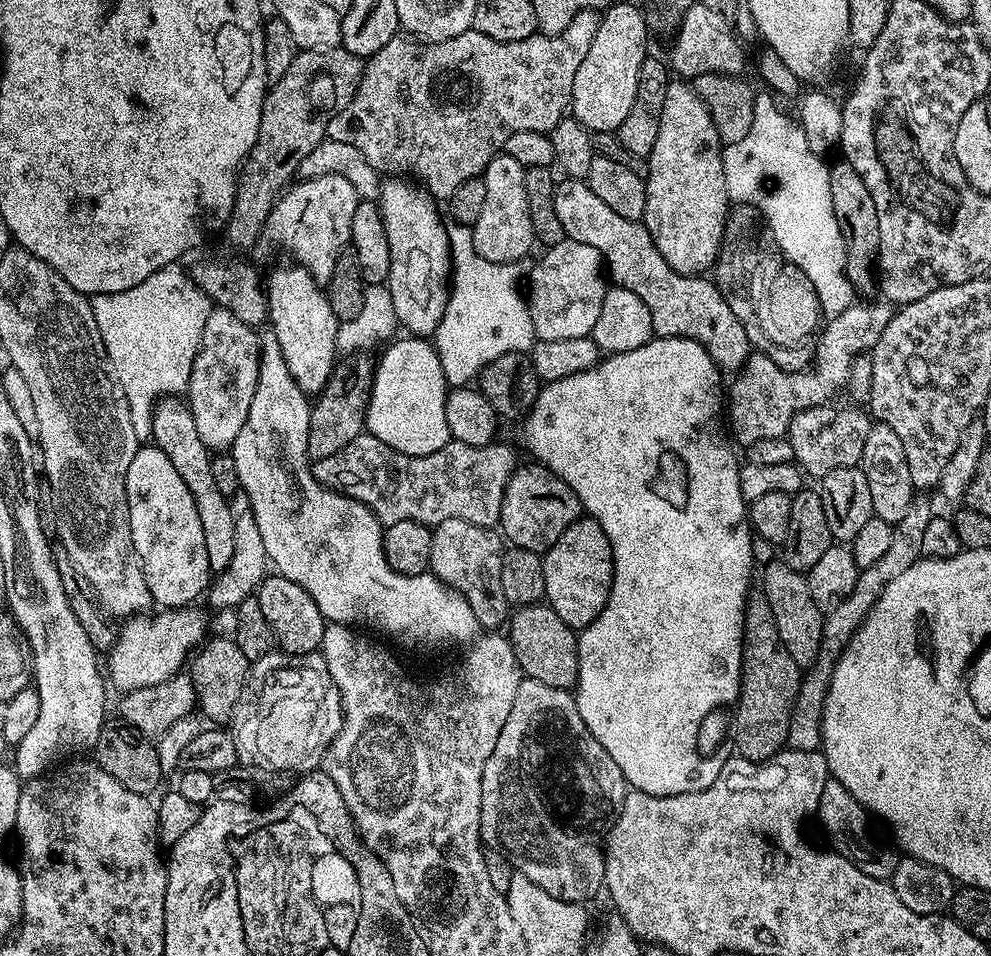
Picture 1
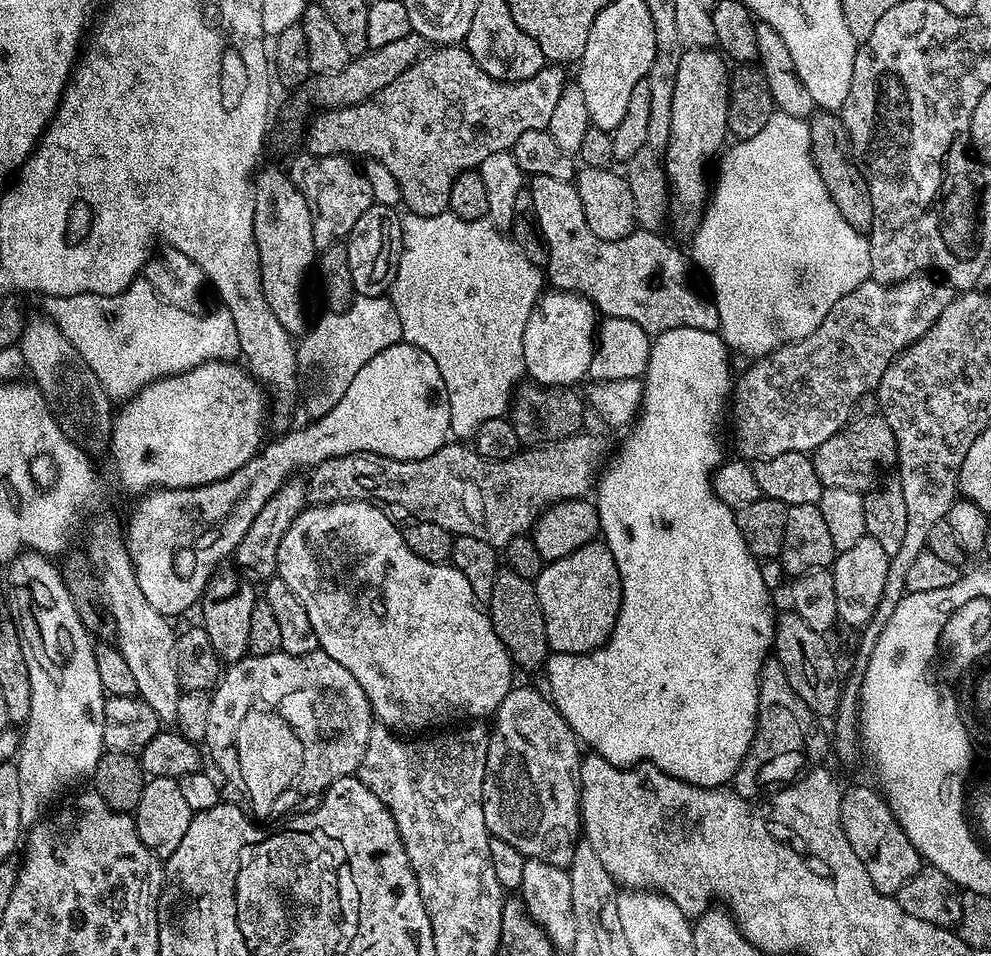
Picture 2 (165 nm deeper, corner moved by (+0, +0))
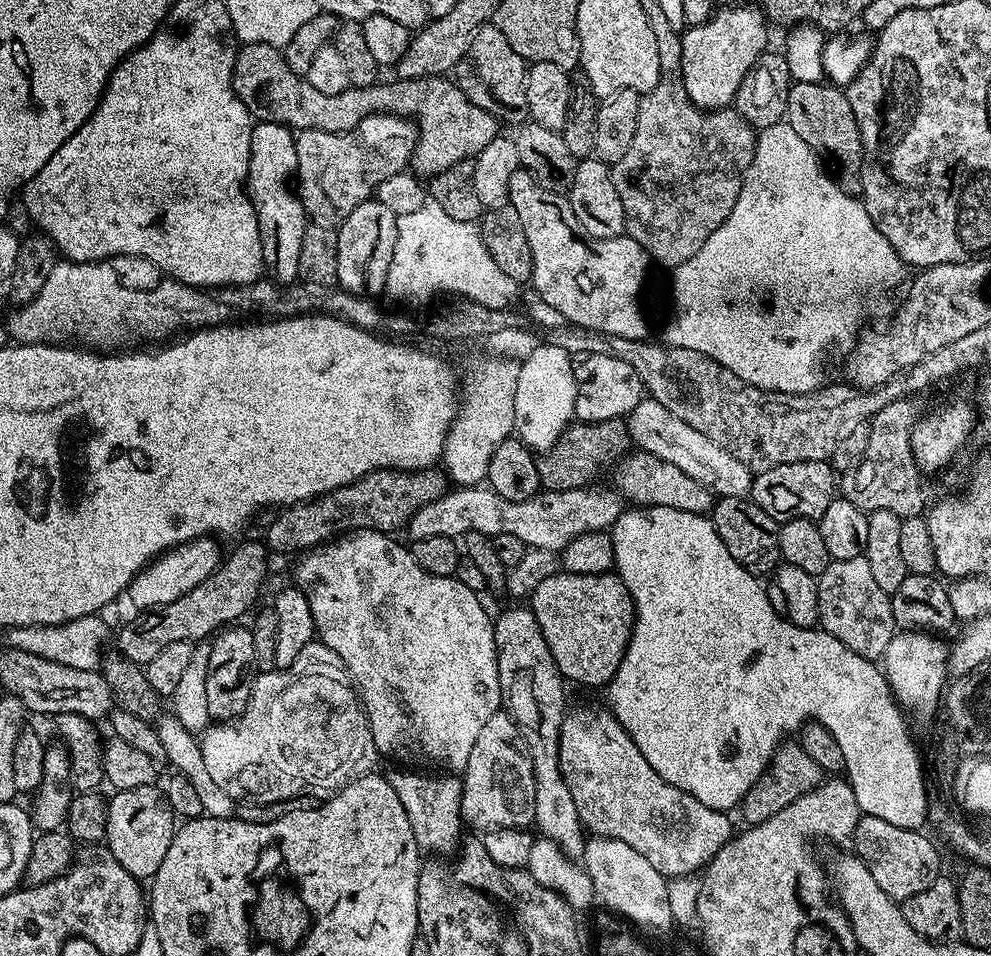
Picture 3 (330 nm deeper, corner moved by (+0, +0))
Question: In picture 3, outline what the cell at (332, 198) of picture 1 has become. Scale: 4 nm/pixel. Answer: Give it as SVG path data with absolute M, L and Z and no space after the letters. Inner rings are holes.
M375 112L373 116L362 118L362 122L348 132L313 128L297 131L295 179L305 213L316 222L339 222L347 218L350 210L373 199L378 185L390 178L390 174L398 174L409 167L417 135L411 119L393 116L390 112Z

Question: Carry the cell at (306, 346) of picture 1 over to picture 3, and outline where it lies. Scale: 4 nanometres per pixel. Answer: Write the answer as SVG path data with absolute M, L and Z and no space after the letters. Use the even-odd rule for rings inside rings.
M265 120L257 123L252 130L252 137L250 138L250 166L248 167L248 179L246 181L246 191L248 199L251 200L256 217L258 218L258 234L262 238L262 258L264 259L264 267L267 275L275 280L277 284L283 286L293 283L299 277L300 271L298 270L298 258L302 254L302 238L304 231L307 230L310 220L304 211L303 204L300 203L299 195L294 191L294 177L296 175L296 167L298 166L298 150L296 149L296 138L293 129L288 128L284 124L279 124L277 120Z

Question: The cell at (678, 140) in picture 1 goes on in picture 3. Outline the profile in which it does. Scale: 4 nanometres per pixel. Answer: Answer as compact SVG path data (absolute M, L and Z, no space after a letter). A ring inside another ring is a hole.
M759 7L723 8L706 23L689 27L680 38L686 94L690 94L690 102L705 110L729 107L736 99L738 86L742 86L742 78L769 47L768 32L764 29L766 17Z

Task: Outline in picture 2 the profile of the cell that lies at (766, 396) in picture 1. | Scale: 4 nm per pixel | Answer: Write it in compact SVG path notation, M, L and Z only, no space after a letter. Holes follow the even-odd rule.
M932 274L911 276L897 284L880 284L878 281L869 278L864 284L858 285L854 290L850 290L850 294L846 294L842 298L838 298L838 302L834 302L830 314L826 314L822 326L818 326L818 330L814 330L814 334L810 334L801 340L793 340L792 343L784 344L780 348L775 348L769 356L761 356L753 359L749 363L752 365L741 376L739 373L735 377L734 391L730 396L732 428L736 431L736 448L740 451L737 453L749 462L759 462L774 458L778 454L790 454L791 452L806 452L811 454L815 452L818 446L822 446L822 442L826 442L826 438L838 434L841 428L845 427L853 419L851 416L857 411L857 405L860 403L860 400L869 394L875 393L876 388L880 385L882 374L886 374L886 370L892 365L893 360L905 348L912 345L915 340L922 338L934 326L934 322L942 314L942 310L946 310L946 306L952 301L953 295L953 289L943 279L937 278Z

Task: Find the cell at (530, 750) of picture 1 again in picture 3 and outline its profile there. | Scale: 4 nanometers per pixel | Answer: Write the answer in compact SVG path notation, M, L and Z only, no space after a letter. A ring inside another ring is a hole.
M496 712L486 721L486 726L478 733L474 742L474 750L470 750L470 758L462 770L462 802L460 813L465 825L473 824L483 830L498 828L527 829L534 821L534 770L532 757L528 755L525 745L520 739L520 731L508 717L507 712Z

